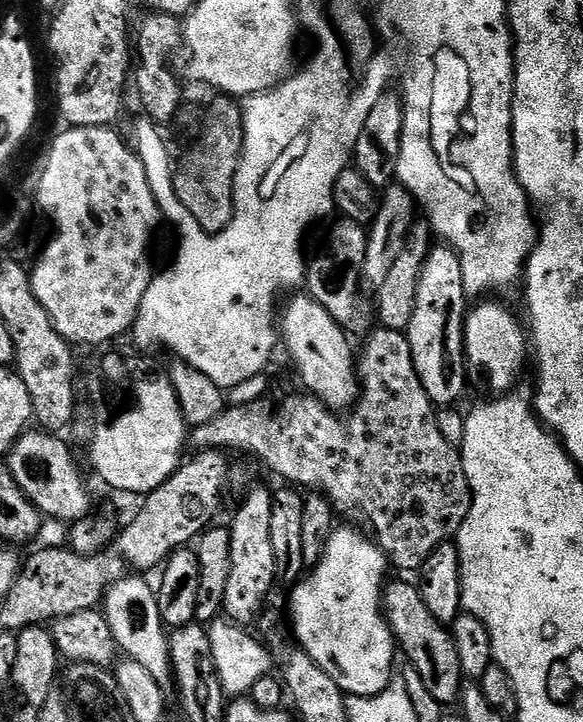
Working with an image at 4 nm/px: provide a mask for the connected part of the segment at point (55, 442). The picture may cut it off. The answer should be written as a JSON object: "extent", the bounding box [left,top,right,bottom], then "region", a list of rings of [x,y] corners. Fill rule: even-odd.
{"extent":[6,430,93,522],"region":[[[43,430],[32,431],[25,431],[6,457],[8,469],[14,474],[14,482],[18,482],[26,498],[30,498],[33,506],[49,521],[75,522],[83,519],[93,511],[92,496],[80,477],[80,468],[71,450],[60,441],[59,435]]]}

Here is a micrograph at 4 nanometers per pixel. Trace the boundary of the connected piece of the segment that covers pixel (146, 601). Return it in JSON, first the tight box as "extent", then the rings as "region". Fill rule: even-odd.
{"extent":[102,574,174,690],"region":[[[125,574],[113,582],[104,593],[102,614],[110,626],[110,634],[114,638],[117,649],[127,659],[138,662],[145,670],[150,670],[154,682],[158,682],[158,686],[168,690],[174,684],[172,645],[164,619],[158,610],[153,585],[148,585],[144,580],[147,579],[140,574]]]}

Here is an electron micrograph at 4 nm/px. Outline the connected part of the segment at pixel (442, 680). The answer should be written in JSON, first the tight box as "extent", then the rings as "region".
{"extent":[382,580,462,706],"region":[[[396,580],[393,584],[391,581],[382,593],[382,607],[384,617],[388,620],[388,628],[392,632],[393,640],[396,641],[402,656],[408,659],[407,663],[414,670],[418,670],[422,682],[426,682],[426,690],[430,690],[430,694],[434,694],[434,698],[442,706],[455,705],[459,701],[462,691],[462,683],[460,684],[462,673],[458,662],[456,643],[446,625],[440,622],[438,618],[434,618],[433,614],[430,614],[430,610],[426,610],[426,602],[422,602],[419,587],[415,583],[407,584],[404,580]]]}

